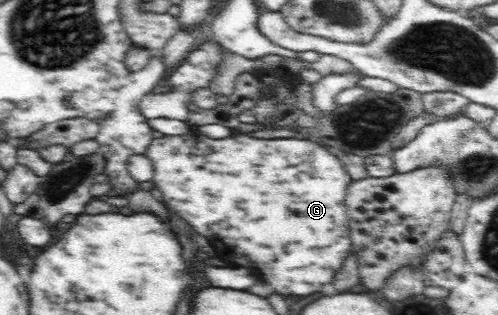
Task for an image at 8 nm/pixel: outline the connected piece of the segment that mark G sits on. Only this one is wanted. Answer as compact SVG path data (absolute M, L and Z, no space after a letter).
M192 131L192 135L188 132L186 135L165 135L161 138L152 138L145 154L154 163L154 179L152 181L162 191L166 205L172 211L176 211L178 217L182 217L186 223L190 223L196 231L200 231L204 237L208 237L212 241L212 245L218 245L216 247L218 251L224 251L224 239L226 239L226 255L230 253L228 259L232 263L236 261L236 265L240 265L240 267L252 269L256 275L260 275L266 283L270 283L282 295L306 297L312 293L320 293L324 289L324 285L332 283L336 272L342 269L342 264L350 255L350 226L345 197L348 186L354 179L351 179L351 175L346 171L342 160L326 145L302 138L256 139L248 136L248 134L231 135L224 139L211 139L198 131Z

